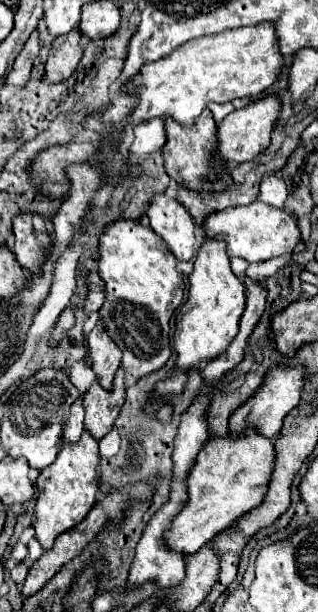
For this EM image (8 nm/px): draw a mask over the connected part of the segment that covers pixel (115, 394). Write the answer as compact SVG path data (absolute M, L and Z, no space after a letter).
M121 369L113 379L111 389L103 389L95 379L89 391L83 395L85 429L91 431L95 439L103 439L113 427L123 403L125 403L125 373Z

